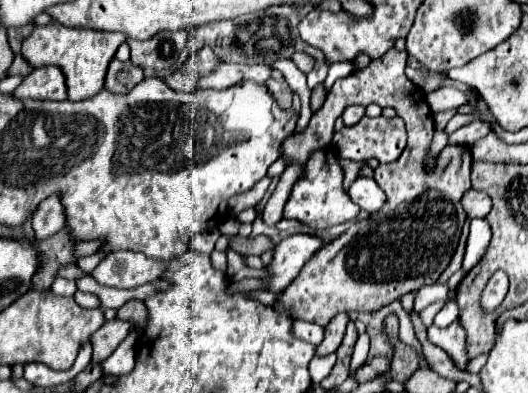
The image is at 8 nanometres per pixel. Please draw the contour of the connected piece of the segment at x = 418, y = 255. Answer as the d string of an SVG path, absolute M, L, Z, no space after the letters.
M388 49L382 57L372 59L368 67L364 69L356 69L354 73L350 73L344 79L338 79L332 85L332 91L328 93L324 105L312 113L310 123L304 131L300 133L290 133L284 141L282 141L282 155L288 165L302 165L302 161L306 161L308 153L312 153L314 149L326 147L332 141L334 135L334 121L342 115L342 111L348 105L370 105L370 103L378 103L380 107L394 107L398 117L404 119L406 123L406 131L408 131L408 145L402 151L402 155L386 165L378 165L374 171L374 179L378 181L378 185L384 189L388 201L386 205L378 211L372 213L368 219L364 221L356 221L346 233L342 233L336 241L328 243L326 247L322 247L298 273L298 277L278 295L278 301L274 303L274 311L278 313L286 313L286 315L296 315L300 319L306 321L314 321L318 325L326 325L326 321L330 321L330 317L334 317L334 313L348 313L348 311L376 311L382 305L392 303L394 299L410 293L410 291L418 291L422 285L428 283L436 283L440 273L446 269L446 265L450 263L450 257L454 253L454 247L458 245L460 239L460 231L462 225L466 221L466 213L460 205L460 197L470 189L470 167L472 167L472 155L468 151L468 145L446 145L440 153L440 157L436 159L436 165L426 171L424 161L428 157L430 151L430 137L432 137L432 109L426 101L426 95L422 91L422 87L414 85L404 69L406 69L406 59L408 53L406 51L398 51L398 49Z

